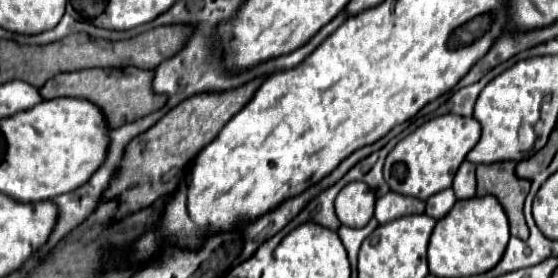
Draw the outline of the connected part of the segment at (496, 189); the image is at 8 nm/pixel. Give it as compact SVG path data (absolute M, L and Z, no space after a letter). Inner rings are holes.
M502 161L494 165L478 165L476 179L478 179L478 193L476 195L494 195L510 221L510 233L518 239L528 237L528 225L524 221L524 199L530 189L528 179L520 179L514 173L514 161Z

